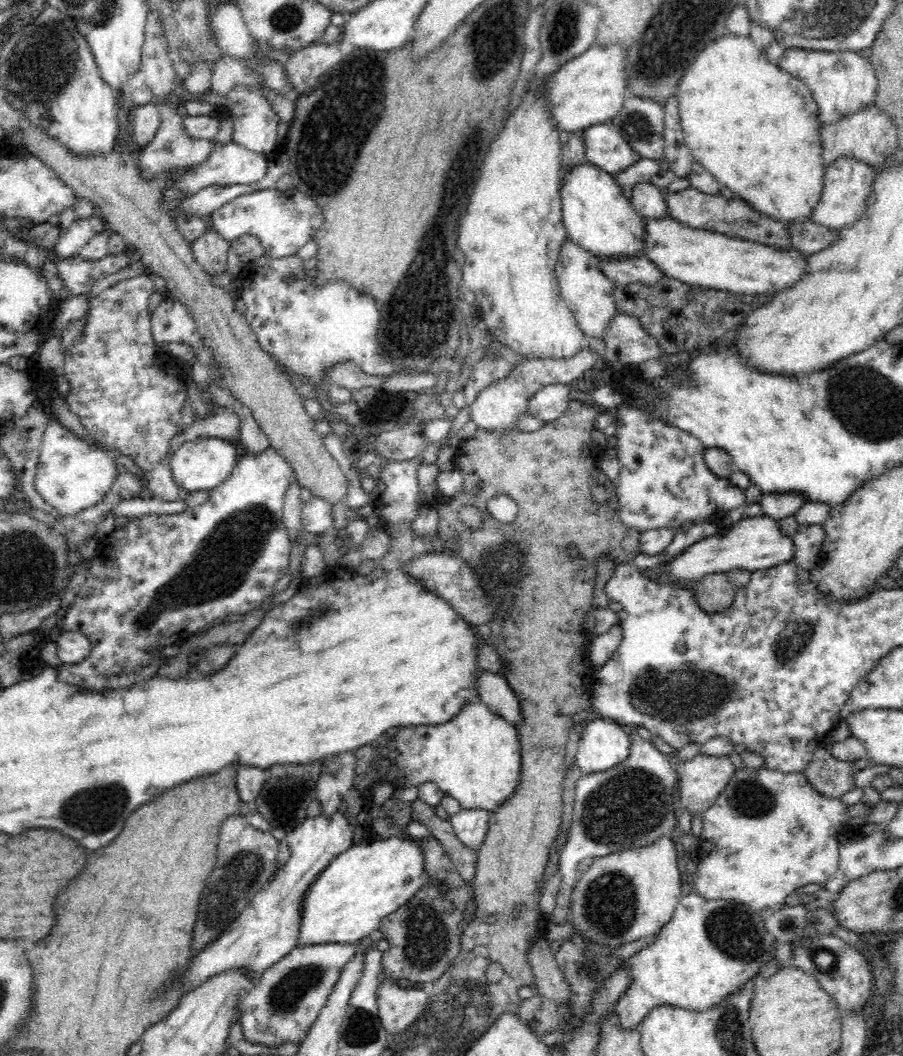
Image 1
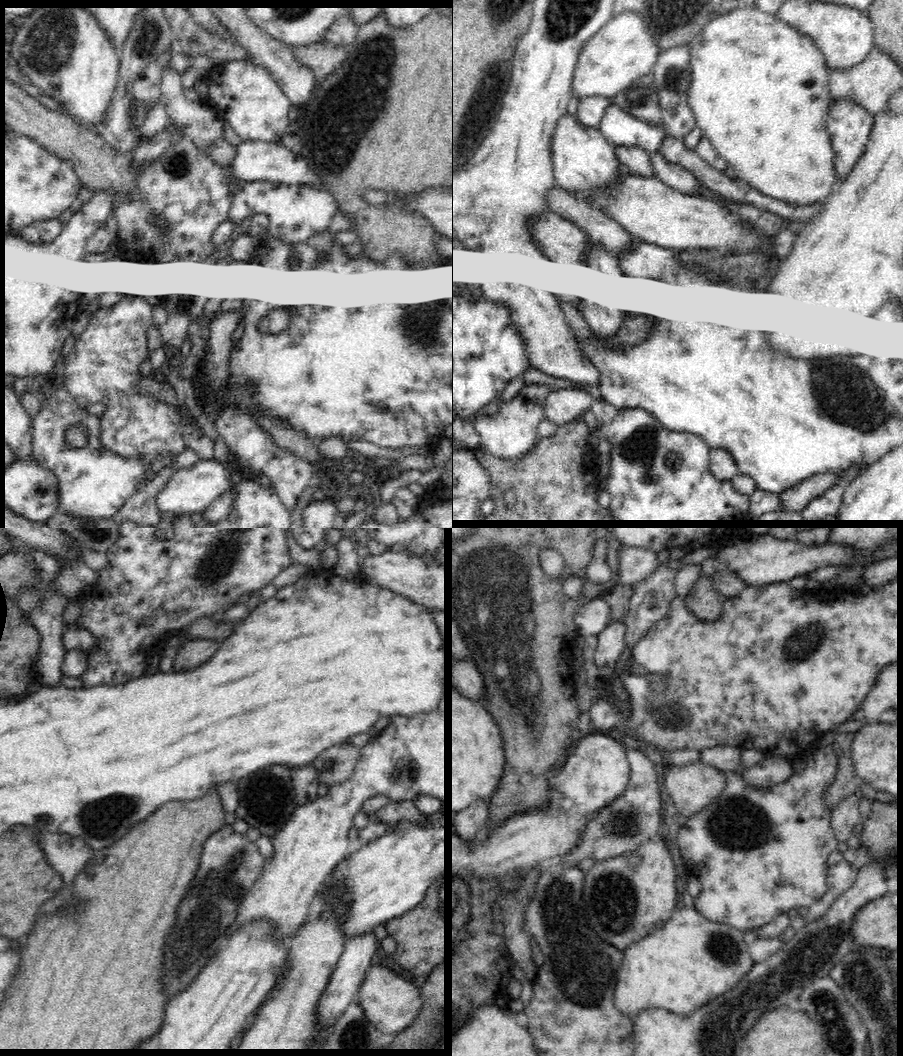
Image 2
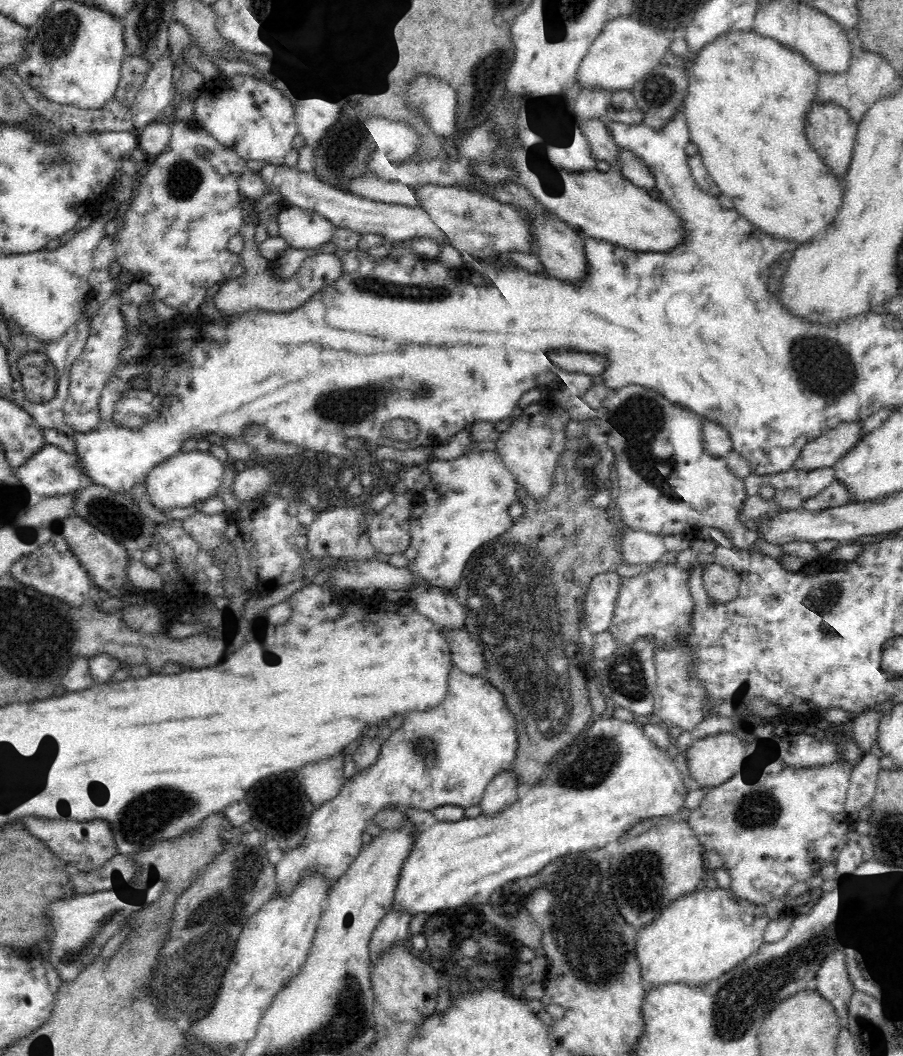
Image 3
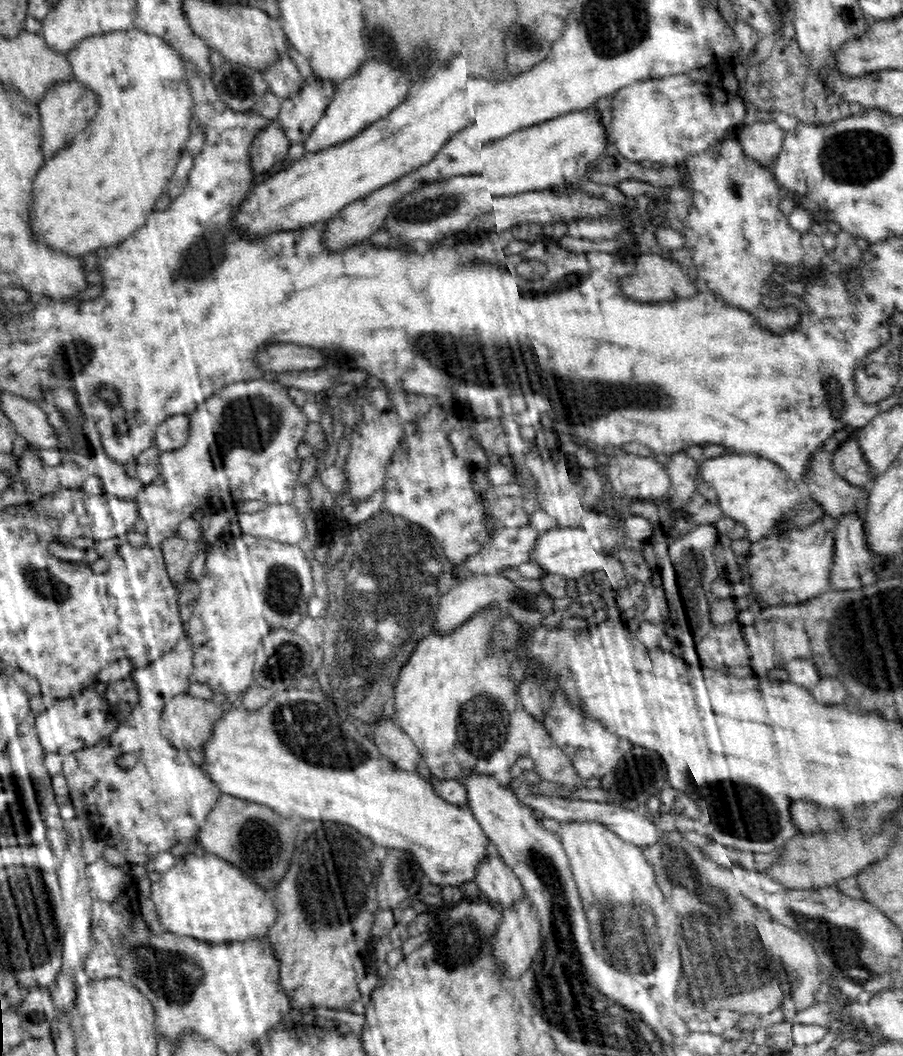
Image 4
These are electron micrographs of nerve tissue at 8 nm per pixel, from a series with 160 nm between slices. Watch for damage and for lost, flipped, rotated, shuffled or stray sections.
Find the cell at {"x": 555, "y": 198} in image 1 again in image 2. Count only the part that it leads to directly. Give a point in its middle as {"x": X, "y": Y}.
{"x": 490, "y": 204}

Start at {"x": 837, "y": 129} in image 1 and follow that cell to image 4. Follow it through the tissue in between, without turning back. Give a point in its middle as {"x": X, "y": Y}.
{"x": 26, "y": 62}

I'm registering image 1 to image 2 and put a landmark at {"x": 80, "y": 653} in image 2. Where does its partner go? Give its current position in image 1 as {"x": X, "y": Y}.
{"x": 90, "y": 641}

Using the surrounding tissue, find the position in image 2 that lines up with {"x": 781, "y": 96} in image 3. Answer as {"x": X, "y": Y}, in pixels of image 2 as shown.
{"x": 794, "y": 72}

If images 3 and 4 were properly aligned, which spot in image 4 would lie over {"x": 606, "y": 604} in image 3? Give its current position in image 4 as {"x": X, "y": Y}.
{"x": 302, "y": 582}

